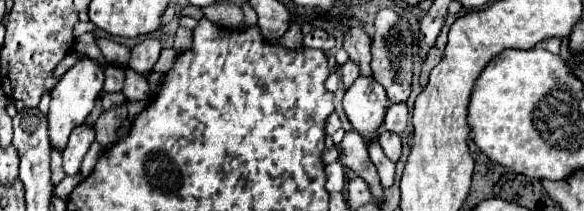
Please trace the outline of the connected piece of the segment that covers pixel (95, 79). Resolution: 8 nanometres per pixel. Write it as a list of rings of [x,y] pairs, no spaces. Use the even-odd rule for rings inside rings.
[[[82,57],[76,61],[74,67],[70,67],[62,79],[58,81],[56,89],[52,89],[52,103],[50,103],[50,111],[48,111],[48,129],[50,129],[50,143],[56,149],[64,149],[68,143],[68,137],[72,133],[72,129],[76,125],[82,125],[88,117],[88,113],[94,107],[96,97],[100,95],[104,85],[104,67],[90,57]]]

